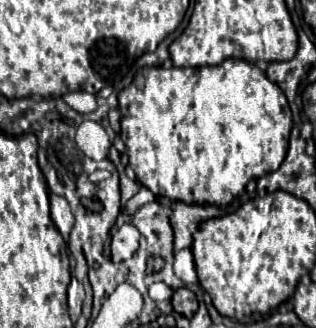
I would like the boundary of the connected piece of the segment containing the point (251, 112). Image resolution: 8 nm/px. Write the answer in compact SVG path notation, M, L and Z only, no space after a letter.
M225 59L221 65L213 65L213 67L187 67L187 69L181 69L181 67L171 67L171 69L165 69L165 67L147 67L145 71L145 85L139 87L135 81L123 89L119 93L119 111L121 111L121 139L127 147L127 155L129 155L129 165L131 169L135 171L135 177L137 181L151 189L155 193L155 181L157 185L163 189L163 193L173 199L173 201L183 201L183 203L209 203L209 205L229 205L243 189L245 185L251 181L251 179L259 179L271 171L275 171L281 161L285 159L285 151L287 151L287 143L289 143L289 131L293 127L293 121L291 121L291 109L287 105L287 99L283 95L283 91L279 89L277 83L269 81L267 75L253 63L249 61L243 61L243 59Z

